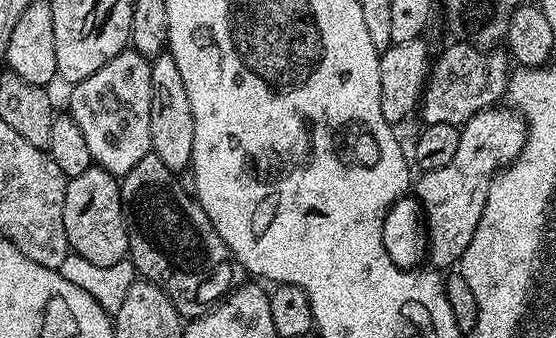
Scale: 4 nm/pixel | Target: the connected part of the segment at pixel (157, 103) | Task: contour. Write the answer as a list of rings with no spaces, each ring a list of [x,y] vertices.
[[[164,52],[150,59],[151,63],[151,111],[149,112],[149,132],[151,133],[151,153],[173,172],[186,171],[193,156],[193,112],[189,108],[189,96],[177,69],[177,60],[170,52]]]

